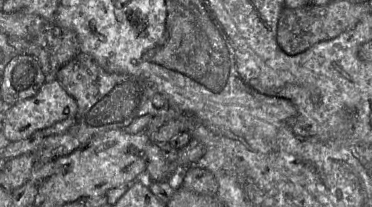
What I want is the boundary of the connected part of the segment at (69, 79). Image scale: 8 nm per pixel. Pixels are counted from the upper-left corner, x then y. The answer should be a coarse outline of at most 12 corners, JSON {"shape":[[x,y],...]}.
{"shape":[[81,52],[56,79],[76,122],[45,137],[48,162],[100,133],[124,129],[146,101],[140,78],[108,72]]}

